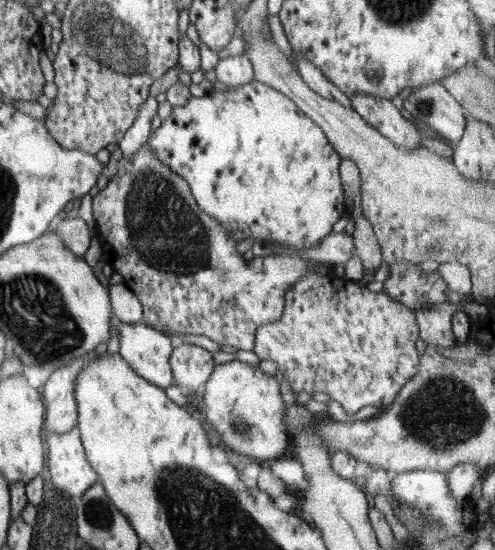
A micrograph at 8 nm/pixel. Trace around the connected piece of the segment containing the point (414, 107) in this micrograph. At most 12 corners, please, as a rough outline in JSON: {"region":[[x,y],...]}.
{"region":[[439,82],[404,108],[453,144],[465,132],[459,102]]}

